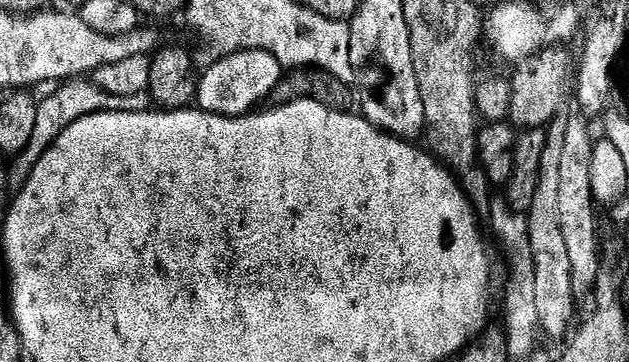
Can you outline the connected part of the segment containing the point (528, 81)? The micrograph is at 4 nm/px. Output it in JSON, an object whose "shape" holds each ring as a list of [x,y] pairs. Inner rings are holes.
{"shape":[[[562,44],[548,46],[517,63],[518,71],[510,78],[511,108],[508,117],[515,127],[522,130],[545,128],[563,109],[566,85],[570,86],[572,82],[572,60],[570,64],[570,54],[565,48]]]}

